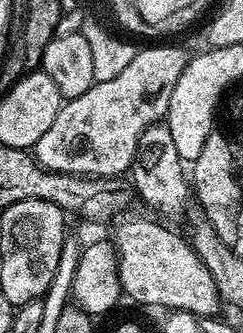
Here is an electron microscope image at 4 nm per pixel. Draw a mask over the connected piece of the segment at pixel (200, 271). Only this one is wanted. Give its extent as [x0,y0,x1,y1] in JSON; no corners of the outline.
[111,215,223,317]

